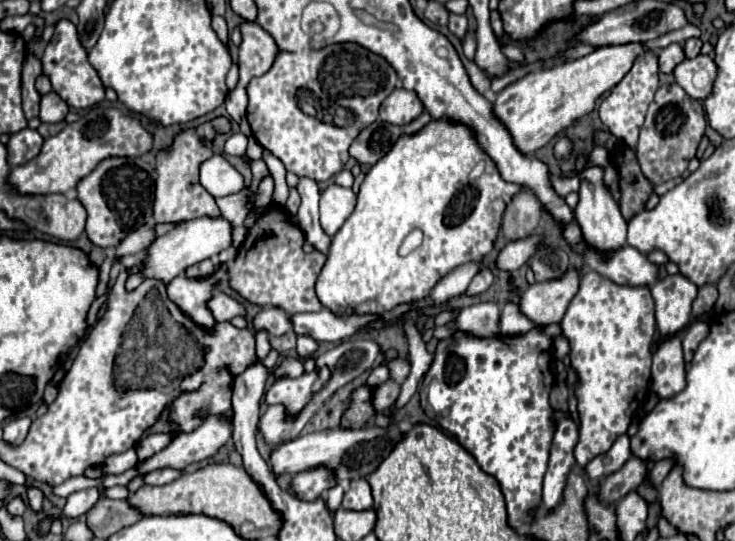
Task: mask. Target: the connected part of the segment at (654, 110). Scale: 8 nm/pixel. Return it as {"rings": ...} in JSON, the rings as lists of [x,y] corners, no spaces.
{"rings":[[[677,83],[661,85],[657,89],[655,99],[649,105],[647,119],[641,127],[639,143],[635,147],[639,165],[653,185],[683,175],[689,161],[695,157],[697,145],[705,133],[705,125],[707,121],[703,105],[697,99],[689,97]]]}

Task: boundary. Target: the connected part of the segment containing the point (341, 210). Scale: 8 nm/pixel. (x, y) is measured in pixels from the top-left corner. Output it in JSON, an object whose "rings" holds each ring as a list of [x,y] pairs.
{"rings":[[[335,183],[329,185],[321,193],[321,201],[319,201],[321,227],[329,237],[335,235],[341,229],[341,225],[345,223],[345,219],[353,213],[355,199],[357,199],[357,195],[351,189],[339,187]]]}

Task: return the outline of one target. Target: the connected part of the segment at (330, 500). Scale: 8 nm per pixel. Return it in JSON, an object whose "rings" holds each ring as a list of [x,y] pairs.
{"rings":[[[341,485],[329,489],[329,493],[327,493],[327,507],[329,507],[329,511],[337,511],[341,507],[341,499],[343,499],[343,487]]]}

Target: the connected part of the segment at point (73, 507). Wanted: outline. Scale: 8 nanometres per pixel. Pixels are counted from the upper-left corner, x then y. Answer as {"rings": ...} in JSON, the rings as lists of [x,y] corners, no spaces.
{"rings":[[[83,489],[83,491],[75,491],[65,499],[65,505],[61,509],[61,515],[67,519],[77,519],[81,515],[85,515],[99,499],[99,489]]]}

